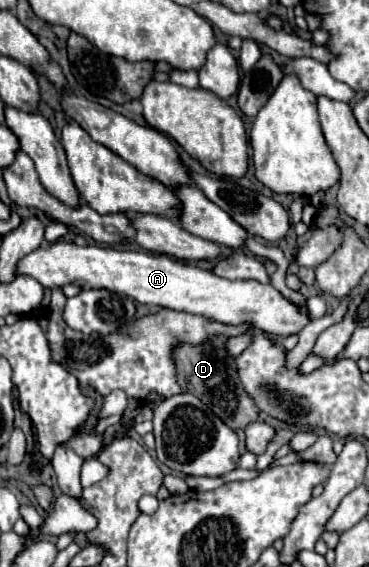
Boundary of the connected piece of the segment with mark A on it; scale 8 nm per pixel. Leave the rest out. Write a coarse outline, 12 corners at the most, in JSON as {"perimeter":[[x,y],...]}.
{"perimeter":[[53,242],[17,272],[277,338],[311,322],[271,284],[165,254]]}

